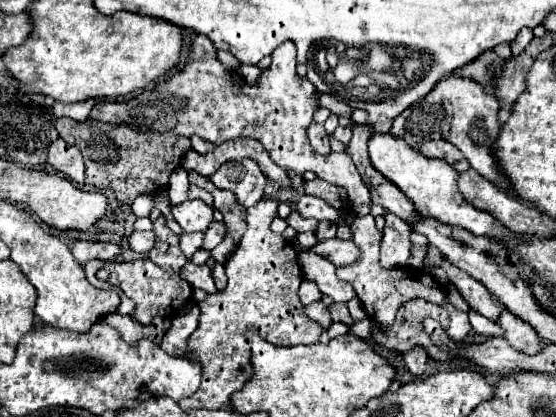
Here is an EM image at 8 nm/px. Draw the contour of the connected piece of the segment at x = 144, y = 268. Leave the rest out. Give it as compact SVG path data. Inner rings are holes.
M140 259L132 263L104 263L102 269L96 273L96 277L100 281L112 283L114 287L126 291L126 297L130 297L136 303L136 319L144 325L150 325L150 321L156 315L176 317L178 309L182 309L182 305L186 305L186 301L190 301L192 297L190 285L184 279L180 279L178 273L166 271L166 269L160 271L158 265L154 265L150 259ZM170 305L172 305L172 311L166 311L170 309Z

